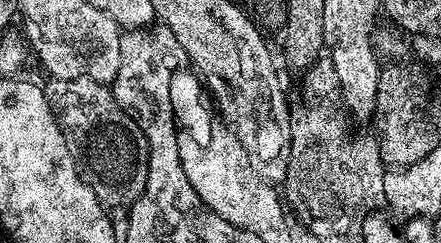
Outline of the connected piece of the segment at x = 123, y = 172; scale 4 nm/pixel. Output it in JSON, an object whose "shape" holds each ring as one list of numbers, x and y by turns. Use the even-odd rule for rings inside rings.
{"shape":[[51,77,48,82,43,85,43,94,61,127,63,138,67,140,75,168,79,170,83,182,108,210,126,210,143,194,147,159,140,138,131,137,133,126,125,111,121,111,110,88,93,79]]}

